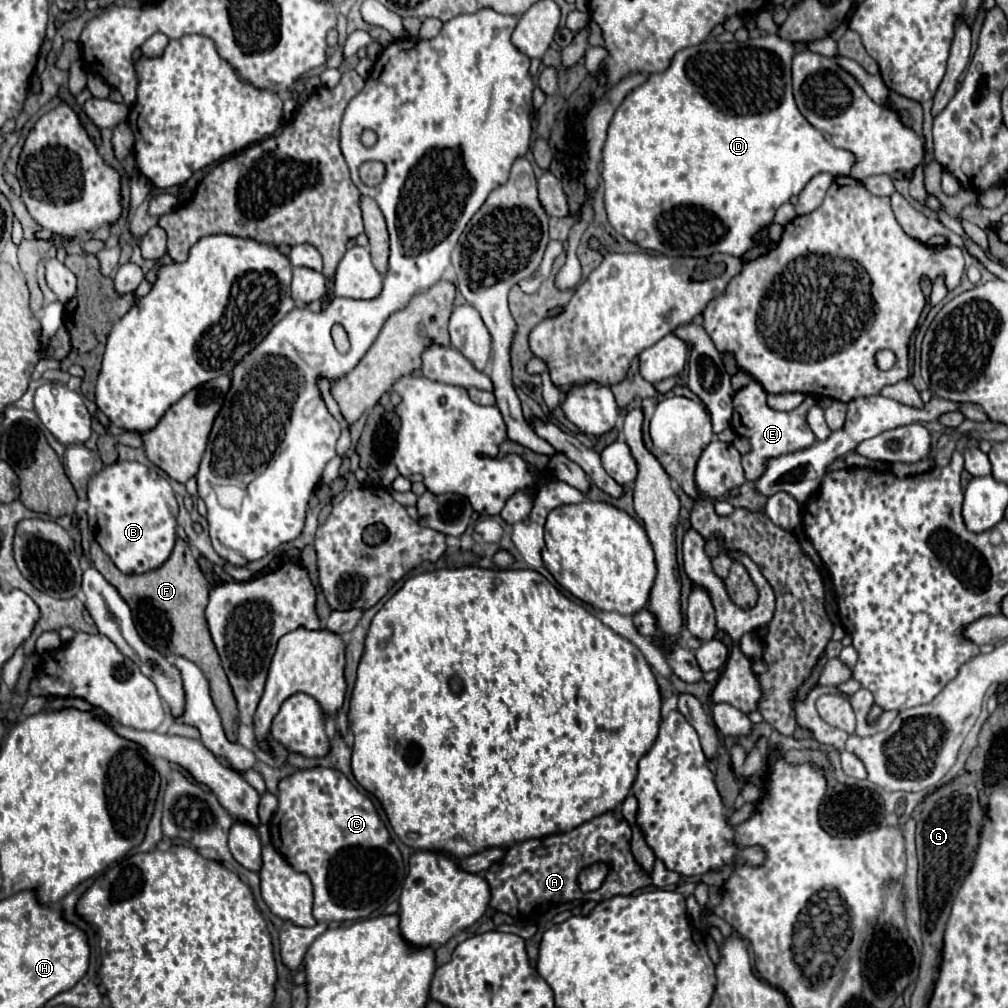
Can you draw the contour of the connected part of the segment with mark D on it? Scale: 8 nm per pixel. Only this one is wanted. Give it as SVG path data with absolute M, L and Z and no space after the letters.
M767 33L765 37L749 39L745 43L731 41L731 43L719 43L719 41L707 41L699 43L695 47L687 47L677 51L677 55L671 59L669 67L661 73L651 73L643 85L633 89L623 103L617 107L609 129L607 129L607 141L603 145L603 159L601 159L601 179L605 187L605 209L611 227L627 237L631 243L637 243L643 249L657 251L661 255L681 255L681 257L709 257L713 253L729 253L735 257L741 257L747 249L751 249L755 243L751 237L763 227L769 225L769 239L777 241L783 233L781 225L773 225L773 215L779 205L787 203L789 197L799 195L801 189L809 183L809 179L817 173L831 173L831 175L849 175L853 165L853 155L849 151L833 147L821 131L817 131L797 109L791 93L791 59L793 59L793 43L781 39L777 33Z

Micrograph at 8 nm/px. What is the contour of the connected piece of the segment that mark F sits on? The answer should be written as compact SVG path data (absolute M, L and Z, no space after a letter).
M177 537L173 555L169 555L169 559L157 571L147 571L145 575L125 575L125 573L117 571L115 563L109 559L109 555L105 555L105 551L101 551L97 541L91 541L89 557L91 557L93 565L105 575L105 579L117 587L121 597L131 607L137 631L145 643L149 643L151 647L157 647L161 653L171 651L175 655L183 655L189 661L193 661L197 667L201 667L201 671L205 673L205 677L209 681L211 697L221 715L225 735L229 741L235 741L237 725L239 725L237 703L235 703L231 685L227 681L227 675L221 667L221 659L219 659L213 639L209 635L209 627L207 627L207 619L205 619L205 605L207 605L207 595L209 595L207 585L209 583L207 583L203 571L199 569L193 549L187 545L187 541Z

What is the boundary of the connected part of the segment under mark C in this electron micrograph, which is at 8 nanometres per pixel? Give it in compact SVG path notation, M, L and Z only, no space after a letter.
M327 767L295 771L281 779L277 799L277 811L269 821L271 843L277 845L277 851L295 871L309 875L313 883L313 917L317 921L359 921L383 909L391 895L403 885L405 865L373 803L359 793L341 771Z

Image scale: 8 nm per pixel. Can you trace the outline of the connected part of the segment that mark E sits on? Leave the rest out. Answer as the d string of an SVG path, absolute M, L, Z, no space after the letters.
M749 381L745 387L741 387L733 399L733 429L737 435L747 437L751 443L751 451L743 455L743 469L749 481L757 481L761 477L761 471L765 471L765 459L801 451L815 443L815 435L805 421L809 407L815 405L813 395L805 395L801 407L793 411L785 411L785 413L769 409L765 399L767 399L767 393L757 381Z

